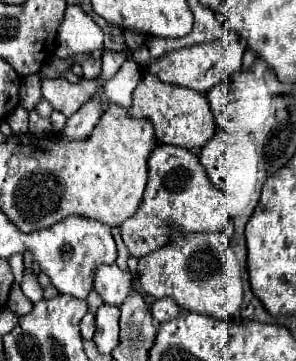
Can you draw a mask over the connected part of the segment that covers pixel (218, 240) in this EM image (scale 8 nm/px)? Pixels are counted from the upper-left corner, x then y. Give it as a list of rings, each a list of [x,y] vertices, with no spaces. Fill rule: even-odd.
[[[224,233],[176,237],[170,245],[138,261],[138,279],[146,295],[152,295],[154,299],[170,297],[182,309],[214,319],[232,319],[242,303],[240,267]]]

